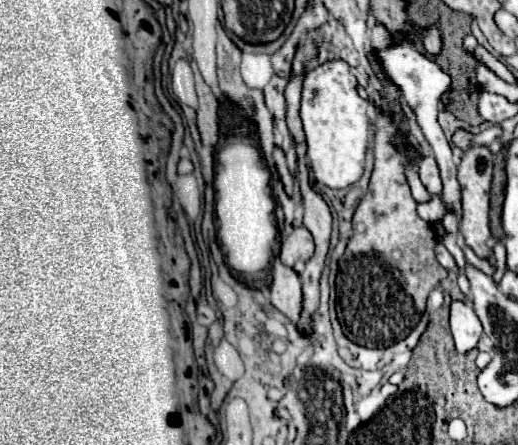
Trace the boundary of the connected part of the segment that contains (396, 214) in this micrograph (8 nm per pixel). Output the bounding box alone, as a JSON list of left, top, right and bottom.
[337,115,447,347]

